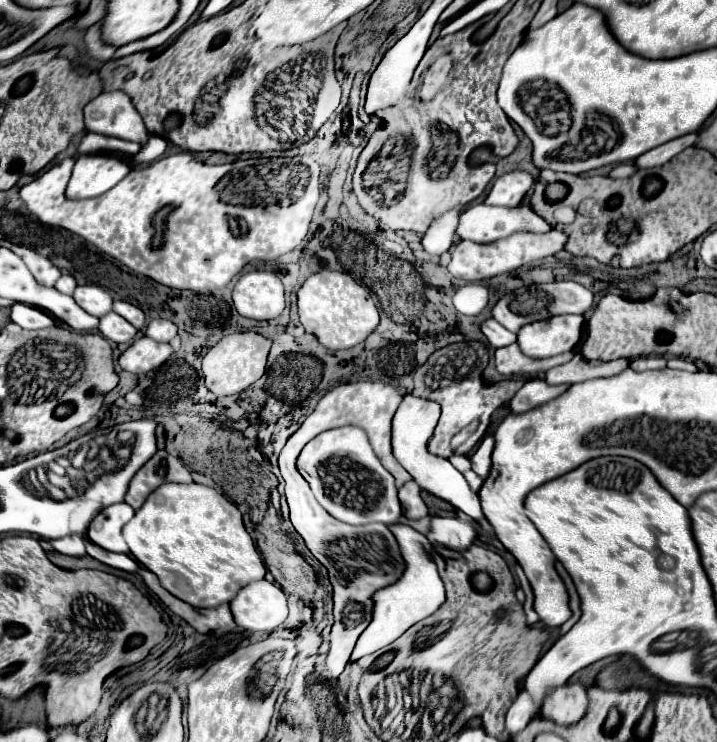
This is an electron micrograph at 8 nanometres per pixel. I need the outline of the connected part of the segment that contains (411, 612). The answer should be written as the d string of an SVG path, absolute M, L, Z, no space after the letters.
M391 525L391 531L393 531L399 545L403 547L403 559L407 559L407 571L403 573L403 579L399 579L399 583L393 583L391 587L385 587L383 591L379 591L379 595L375 595L373 621L361 633L355 649L353 649L351 661L357 661L363 655L375 653L377 649L393 643L411 625L433 615L445 603L445 587L439 576L437 565L430 555L433 551L431 543L423 534L408 525Z

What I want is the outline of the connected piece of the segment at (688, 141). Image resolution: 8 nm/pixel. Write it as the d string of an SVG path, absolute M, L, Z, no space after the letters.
M689 133L689 135L683 135L683 137L677 137L673 141L667 141L643 155L639 155L635 159L635 167L637 169L649 169L649 167L659 167L663 163L667 163L671 157L675 157L677 153L681 153L683 149L695 145L697 141L697 133Z

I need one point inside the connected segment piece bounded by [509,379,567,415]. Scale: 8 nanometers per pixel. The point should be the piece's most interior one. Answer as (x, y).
(535, 392)

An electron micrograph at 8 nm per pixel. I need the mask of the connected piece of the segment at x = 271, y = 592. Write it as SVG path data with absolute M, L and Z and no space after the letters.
M267 579L243 587L231 601L235 623L247 631L273 633L287 619L287 597Z

